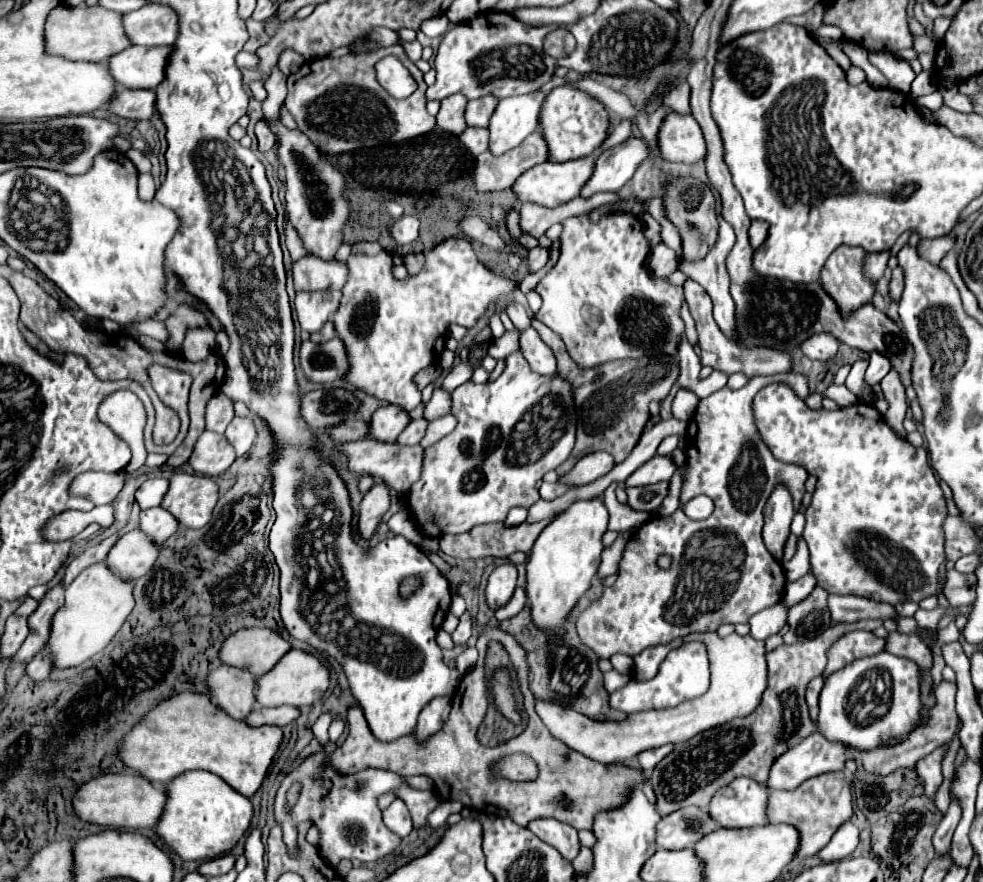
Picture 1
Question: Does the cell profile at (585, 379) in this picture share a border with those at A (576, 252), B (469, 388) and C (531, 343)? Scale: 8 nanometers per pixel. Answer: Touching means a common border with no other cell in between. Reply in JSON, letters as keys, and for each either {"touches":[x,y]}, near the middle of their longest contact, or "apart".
{"A":{"touches":[575,361]},"B":{"touches":[576,416]},"C":{"touches":[547,345]}}

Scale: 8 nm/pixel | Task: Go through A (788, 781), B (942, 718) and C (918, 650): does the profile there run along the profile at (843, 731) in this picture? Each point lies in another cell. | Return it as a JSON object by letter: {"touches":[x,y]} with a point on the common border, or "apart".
{"A":{"touches":[830,741]},"B":{"touches":[883,746]},"C":{"touches":[903,657]}}

